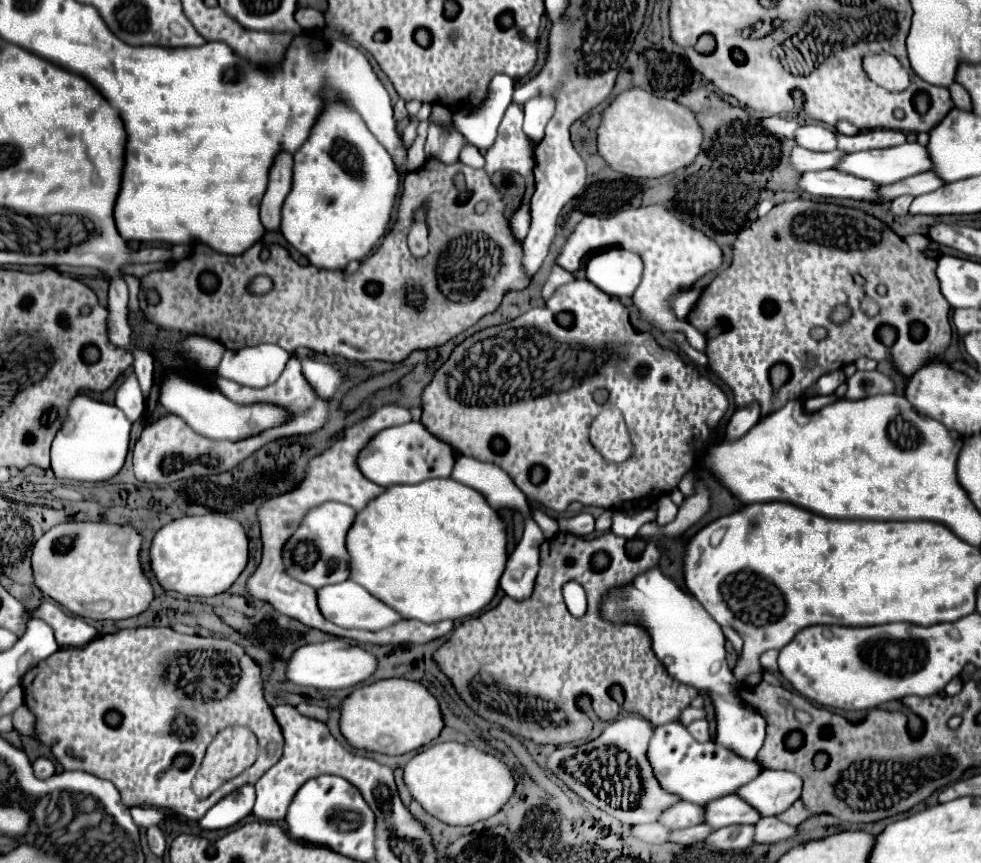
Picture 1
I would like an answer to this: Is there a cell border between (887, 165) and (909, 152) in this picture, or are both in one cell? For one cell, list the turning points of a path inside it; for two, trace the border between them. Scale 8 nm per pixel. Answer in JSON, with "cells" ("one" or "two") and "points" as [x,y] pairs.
{"cells":"one","points":[[898,159]]}

